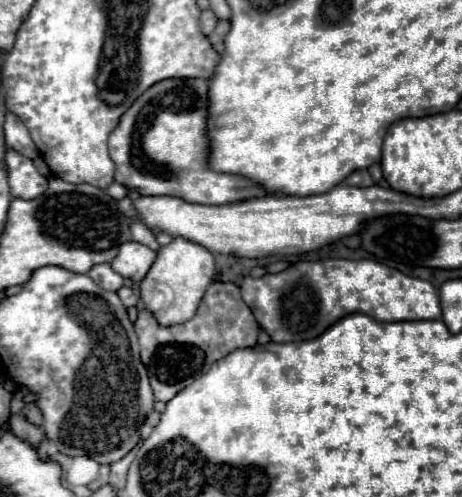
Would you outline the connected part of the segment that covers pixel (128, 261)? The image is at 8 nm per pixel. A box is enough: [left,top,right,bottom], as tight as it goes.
[112,242,156,284]

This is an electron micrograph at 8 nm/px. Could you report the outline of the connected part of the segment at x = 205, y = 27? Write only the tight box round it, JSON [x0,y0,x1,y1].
[200,10,218,36]

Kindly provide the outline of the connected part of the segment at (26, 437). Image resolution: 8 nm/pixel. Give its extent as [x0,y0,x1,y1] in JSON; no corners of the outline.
[10,414,44,448]

